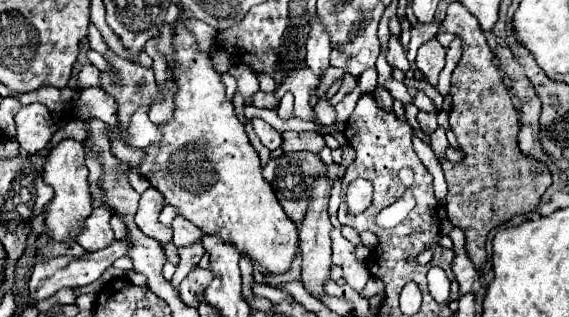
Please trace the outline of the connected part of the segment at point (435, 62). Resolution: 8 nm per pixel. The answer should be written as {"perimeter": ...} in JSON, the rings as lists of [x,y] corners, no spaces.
{"perimeter":[[[437,38],[421,44],[415,64],[427,76],[427,82],[437,86],[437,76],[445,66],[445,48],[439,44]]]}

